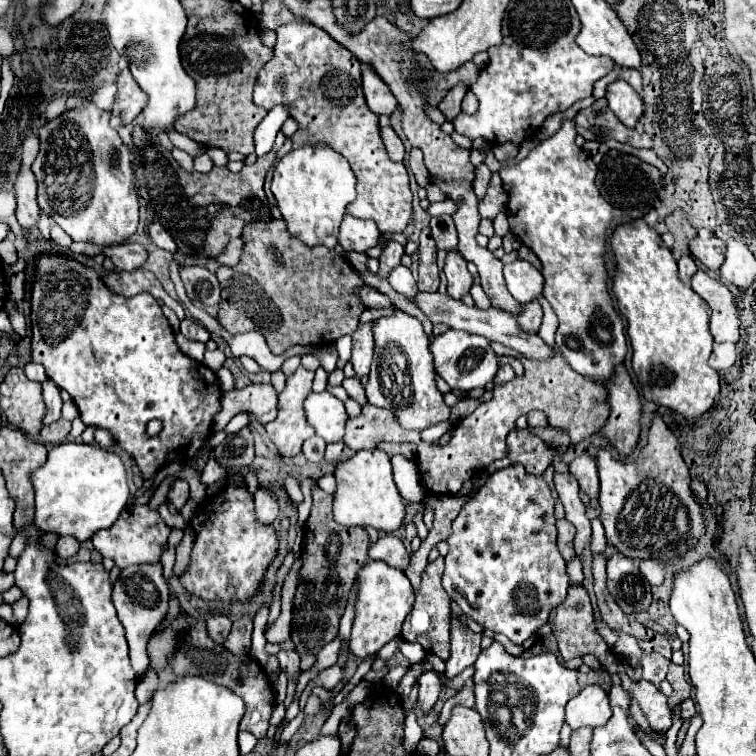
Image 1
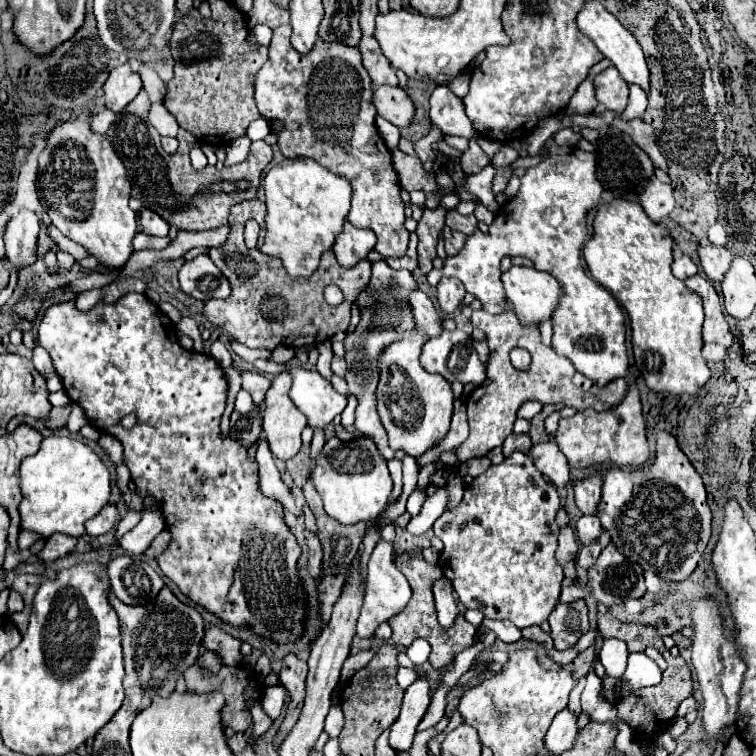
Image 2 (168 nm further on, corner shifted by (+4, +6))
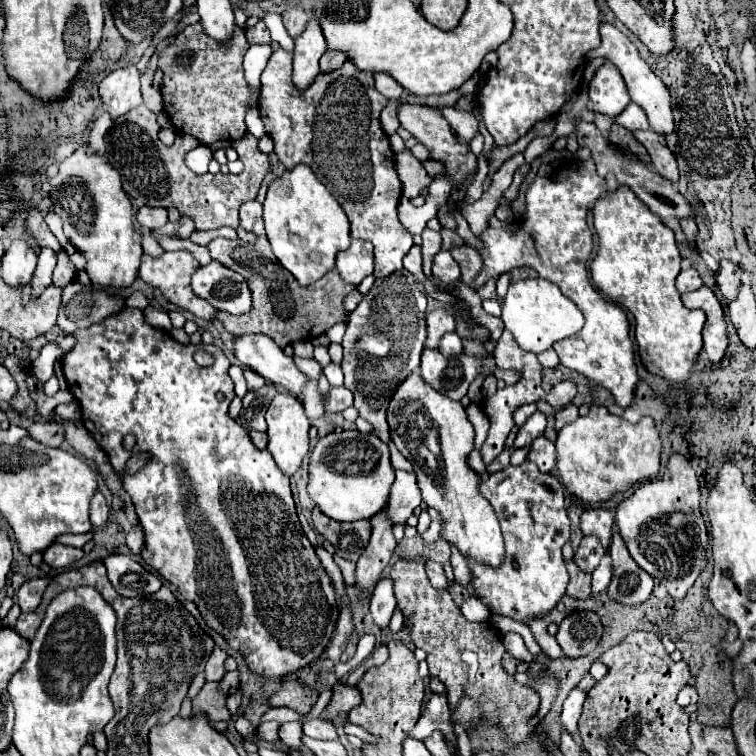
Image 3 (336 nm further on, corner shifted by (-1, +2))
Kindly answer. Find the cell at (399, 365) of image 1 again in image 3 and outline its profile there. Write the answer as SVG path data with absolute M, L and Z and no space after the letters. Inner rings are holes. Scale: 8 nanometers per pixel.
M411 374L391 398L387 422L391 440L413 464L423 502L433 506L445 522L441 538L455 546L465 558L473 558L489 568L501 566L505 560L503 536L491 504L479 492L481 478L467 462L467 456L473 450L475 432L461 402L437 394L437 390L421 382L419 374Z

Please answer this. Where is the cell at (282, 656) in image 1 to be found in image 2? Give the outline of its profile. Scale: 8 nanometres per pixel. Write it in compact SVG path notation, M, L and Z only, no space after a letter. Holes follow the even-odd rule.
M288 654L282 660L280 684L290 692L290 706L286 710L286 718L282 722L280 734L276 736L276 748L280 746L280 742L284 740L288 730L292 730L292 726L296 724L296 718L300 716L300 706L304 702L304 680L306 680L306 674L308 674L306 662L298 660L294 654Z

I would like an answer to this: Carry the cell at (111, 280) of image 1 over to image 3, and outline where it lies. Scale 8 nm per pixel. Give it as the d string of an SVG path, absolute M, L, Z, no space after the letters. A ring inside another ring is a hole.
M77 280L63 288L57 326L59 338L71 334L79 328L101 322L123 306L123 298L109 296L99 288L91 288L91 284L79 284Z

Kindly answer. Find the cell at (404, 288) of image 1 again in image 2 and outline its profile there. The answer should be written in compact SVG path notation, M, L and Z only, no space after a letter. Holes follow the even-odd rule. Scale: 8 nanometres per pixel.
M410 290L408 296L406 296L406 302L416 318L416 324L426 332L430 334L430 338L434 338L436 334L440 334L440 316L436 314L434 310L434 304L432 300L422 292L422 290Z

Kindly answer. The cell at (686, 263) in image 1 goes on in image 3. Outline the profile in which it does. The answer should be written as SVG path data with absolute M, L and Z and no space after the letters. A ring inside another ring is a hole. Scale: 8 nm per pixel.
M685 268L685 270L681 270L679 276L677 276L677 280L675 280L675 288L677 288L677 292L681 292L681 294L693 292L693 290L697 290L697 288L701 288L701 286L703 286L703 282L701 282L701 276L699 276L699 272L697 272L695 268Z

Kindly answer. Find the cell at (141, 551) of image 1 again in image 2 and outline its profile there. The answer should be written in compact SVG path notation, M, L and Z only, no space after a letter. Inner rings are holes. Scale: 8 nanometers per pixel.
M108 504L96 518L86 522L86 534L90 534L92 538L98 538L98 536L110 532L120 520L122 520L122 516L120 516L118 508L114 504Z

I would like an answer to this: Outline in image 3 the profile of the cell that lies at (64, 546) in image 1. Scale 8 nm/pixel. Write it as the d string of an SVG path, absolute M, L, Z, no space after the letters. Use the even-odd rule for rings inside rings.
M53 544L43 552L43 562L55 570L69 568L81 558L83 558L81 548L73 548L73 546L65 546L65 544Z

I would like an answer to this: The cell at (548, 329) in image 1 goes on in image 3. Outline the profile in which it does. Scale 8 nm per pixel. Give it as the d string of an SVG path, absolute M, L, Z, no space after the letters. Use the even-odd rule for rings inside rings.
M549 348L549 350L541 352L537 358L539 358L541 366L545 366L545 368L555 368L555 366L559 364L559 358L557 358L557 354L555 354L555 350L553 350L553 348Z

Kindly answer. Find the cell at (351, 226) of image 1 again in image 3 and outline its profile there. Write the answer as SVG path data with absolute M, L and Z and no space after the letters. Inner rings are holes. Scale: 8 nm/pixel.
M353 240L345 252L337 254L335 268L343 282L359 286L363 278L373 274L373 246L369 246L369 242Z

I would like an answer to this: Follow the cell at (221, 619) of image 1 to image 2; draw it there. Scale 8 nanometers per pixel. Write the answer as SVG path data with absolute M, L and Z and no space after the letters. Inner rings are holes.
M208 624L206 632L204 632L204 640L206 640L206 648L218 652L224 658L226 666L242 662L242 658L244 658L242 652L240 652L242 642L238 638L230 636L228 632L224 632L222 628L218 628L214 624Z

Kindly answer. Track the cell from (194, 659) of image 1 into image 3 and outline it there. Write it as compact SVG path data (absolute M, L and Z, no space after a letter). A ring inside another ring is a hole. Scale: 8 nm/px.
M207 682L201 692L193 700L193 714L205 714L211 722L213 720L229 720L229 710L225 706L225 694L219 692L215 682Z

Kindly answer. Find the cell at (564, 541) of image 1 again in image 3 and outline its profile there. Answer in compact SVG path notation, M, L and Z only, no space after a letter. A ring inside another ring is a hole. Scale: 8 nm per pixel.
M567 562L567 572L569 572L569 586L567 586L567 594L571 598L587 598L591 594L591 576L583 574L575 562Z

